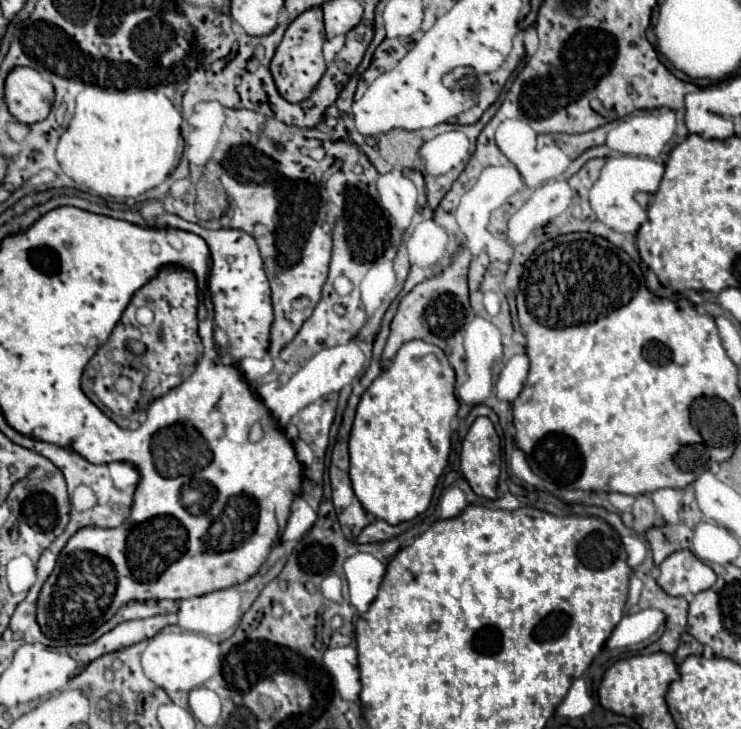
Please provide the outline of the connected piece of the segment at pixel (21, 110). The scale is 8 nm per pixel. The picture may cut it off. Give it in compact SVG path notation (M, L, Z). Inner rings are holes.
M13 67L5 79L5 105L19 123L37 123L49 115L53 105L53 85L29 67Z

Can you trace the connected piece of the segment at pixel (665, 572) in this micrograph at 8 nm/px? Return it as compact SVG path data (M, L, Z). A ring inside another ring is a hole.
M687 549L671 553L659 565L657 573L659 587L673 597L697 595L705 589L711 589L715 581L717 581L715 571Z

